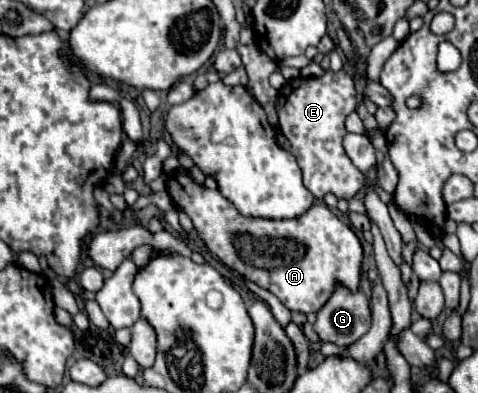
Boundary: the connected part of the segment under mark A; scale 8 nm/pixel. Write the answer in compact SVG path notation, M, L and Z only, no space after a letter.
M189 173L169 175L167 191L175 205L187 211L211 253L215 253L227 267L275 293L287 309L301 311L305 315L317 313L317 309L335 293L337 285L347 287L351 293L359 291L363 263L361 241L349 225L339 221L339 217L327 209L327 205L315 203L309 211L295 219L273 221L243 217L219 191L195 185Z

